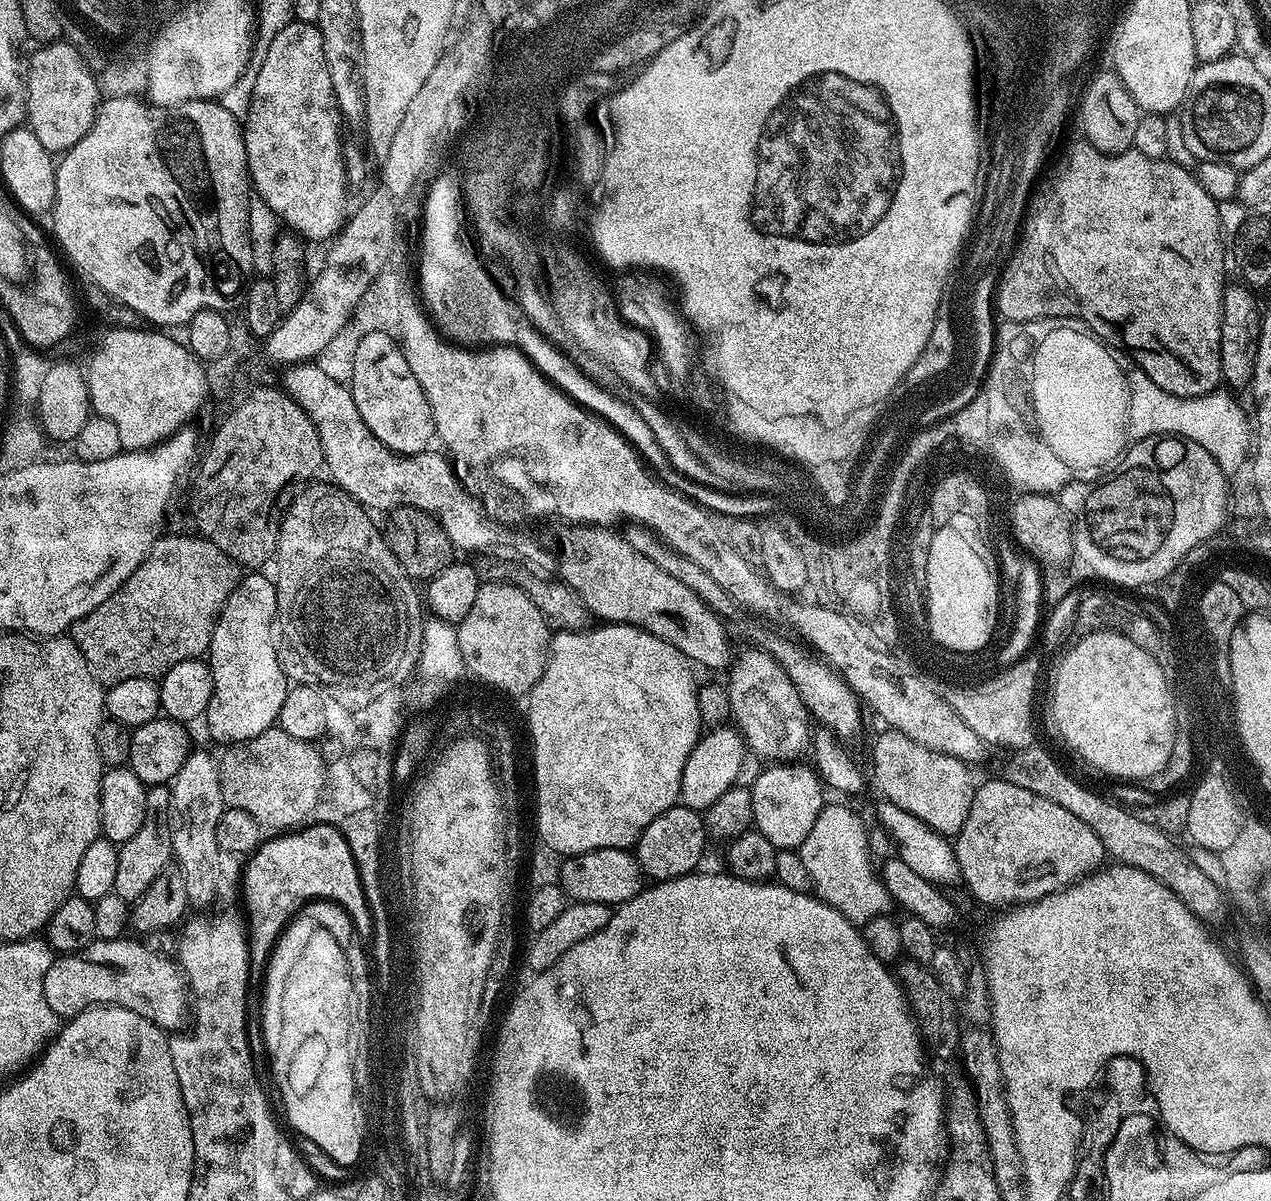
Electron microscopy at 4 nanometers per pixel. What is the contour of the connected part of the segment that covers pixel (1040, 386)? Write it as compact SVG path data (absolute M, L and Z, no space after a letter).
M1070 319L1070 328L1073 332L1056 332L1056 336L1048 336L1048 344L1044 344L1040 360L1036 360L1036 408L1040 409L1044 432L1048 432L1048 440L1052 440L1052 448L1056 448L1056 452L1060 452L1064 460L1072 460L1072 464L1098 464L1108 460L1110 456L1120 460L1122 456L1120 440L1124 440L1124 380L1120 380L1120 372L1116 372L1116 360L1108 360L1108 356L1104 356L1104 352L1100 352L1096 344L1092 344L1092 339L1096 337L1093 332L1088 331L1087 336L1076 336L1077 329L1085 328L1083 320Z

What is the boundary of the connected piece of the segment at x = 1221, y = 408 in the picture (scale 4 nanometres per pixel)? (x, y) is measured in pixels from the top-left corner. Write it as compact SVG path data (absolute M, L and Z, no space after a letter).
M1139 367L1122 370L1126 386L1130 388L1128 398L1134 402L1130 422L1134 424L1134 444L1151 436L1181 436L1190 442L1198 442L1225 474L1233 474L1249 459L1254 448L1254 424L1244 413L1244 408L1231 396L1227 387L1221 386L1201 396L1182 398L1162 390Z

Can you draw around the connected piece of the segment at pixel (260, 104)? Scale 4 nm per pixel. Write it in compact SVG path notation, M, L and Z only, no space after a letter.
M294 19L278 30L278 38L270 42L265 52L265 60L255 69L254 94L248 114L242 120L251 187L255 195L270 206L277 221L288 227L285 229L305 241L331 241L345 225L344 207L348 204L350 189L344 173L346 149L340 145L342 121L322 52L322 34L315 23Z

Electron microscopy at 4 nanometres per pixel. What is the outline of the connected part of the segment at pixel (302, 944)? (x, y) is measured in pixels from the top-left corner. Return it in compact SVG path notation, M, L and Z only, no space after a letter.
M304 914L293 919L288 927L281 932L280 939L277 940L275 948L272 949L272 959L268 962L262 981L262 989L264 988L264 1016L262 1015L264 1041L268 1047L268 1060L270 1065L272 1064L272 1072L276 1075L276 1084L280 1087L280 1096L284 1099L284 1112L288 1115L289 1122L300 1131L299 1135L309 1139L313 1149L321 1148L329 1156L329 1161L333 1165L337 1165L339 1160L353 1160L356 1156L356 1118L360 1114L357 1111L358 1086L356 1090L356 1076L352 1073L352 1008L348 1005L348 999L352 996L352 982L354 980L348 973L348 959L349 957L342 950L342 946L338 946L338 942L334 942L334 938L330 938L330 930L322 930L322 926L318 926L318 922L314 922L307 914Z

